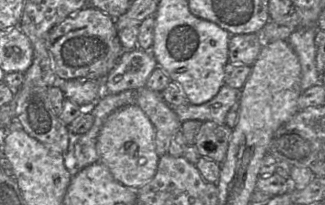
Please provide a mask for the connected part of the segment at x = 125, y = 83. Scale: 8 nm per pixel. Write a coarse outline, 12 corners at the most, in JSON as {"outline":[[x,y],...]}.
{"outline":[[124,50],[102,94],[145,86],[157,66],[151,51]]}

